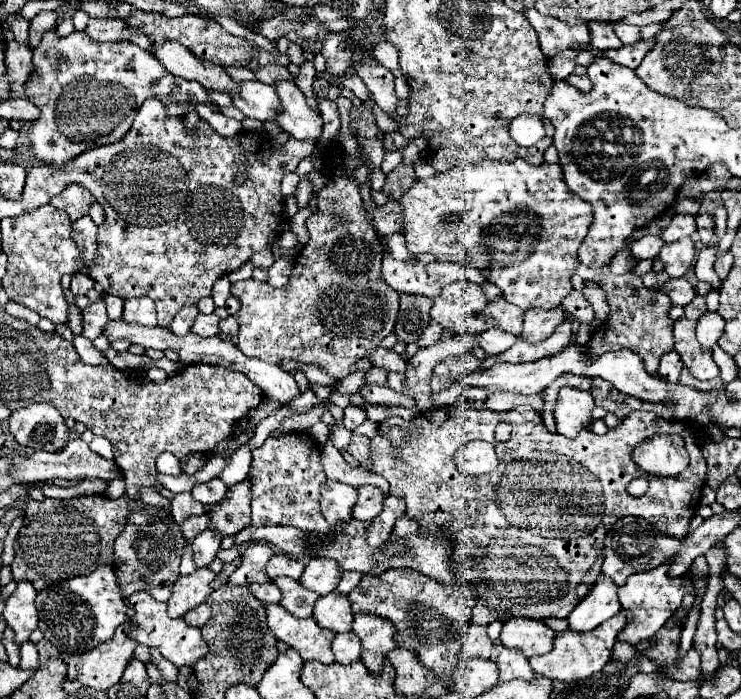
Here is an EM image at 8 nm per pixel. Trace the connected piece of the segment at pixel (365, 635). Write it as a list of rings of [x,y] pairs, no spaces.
[[[355,614],[353,632],[361,638],[361,662],[369,674],[379,676],[385,656],[395,648],[391,622],[371,618],[371,614]]]

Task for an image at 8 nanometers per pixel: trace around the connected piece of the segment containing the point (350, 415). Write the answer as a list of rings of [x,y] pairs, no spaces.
[[[345,408],[345,418],[343,418],[343,424],[349,428],[349,430],[355,430],[359,424],[363,424],[367,420],[365,416],[365,410],[363,408]]]

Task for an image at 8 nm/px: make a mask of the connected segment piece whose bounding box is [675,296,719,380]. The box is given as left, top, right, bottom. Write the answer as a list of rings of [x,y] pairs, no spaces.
[[[697,296],[691,306],[685,308],[685,316],[675,322],[675,352],[681,354],[689,372],[699,380],[711,380],[719,376],[719,368],[711,358],[711,352],[701,348],[695,336],[697,320],[707,312],[705,298]]]

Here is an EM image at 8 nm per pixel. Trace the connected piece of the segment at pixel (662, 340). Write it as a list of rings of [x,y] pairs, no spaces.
[[[603,266],[599,268],[599,274],[601,274],[599,286],[603,286],[603,290],[607,292],[607,302],[611,312],[603,328],[599,332],[597,328],[591,332],[591,338],[585,344],[587,356],[593,360],[597,358],[597,354],[627,348],[639,354],[639,358],[645,364],[651,364],[651,366],[659,364],[659,358],[673,350],[673,322],[669,318],[669,310],[673,302],[667,298],[667,294],[645,288],[641,278],[635,272],[617,276],[609,272],[609,266]]]

